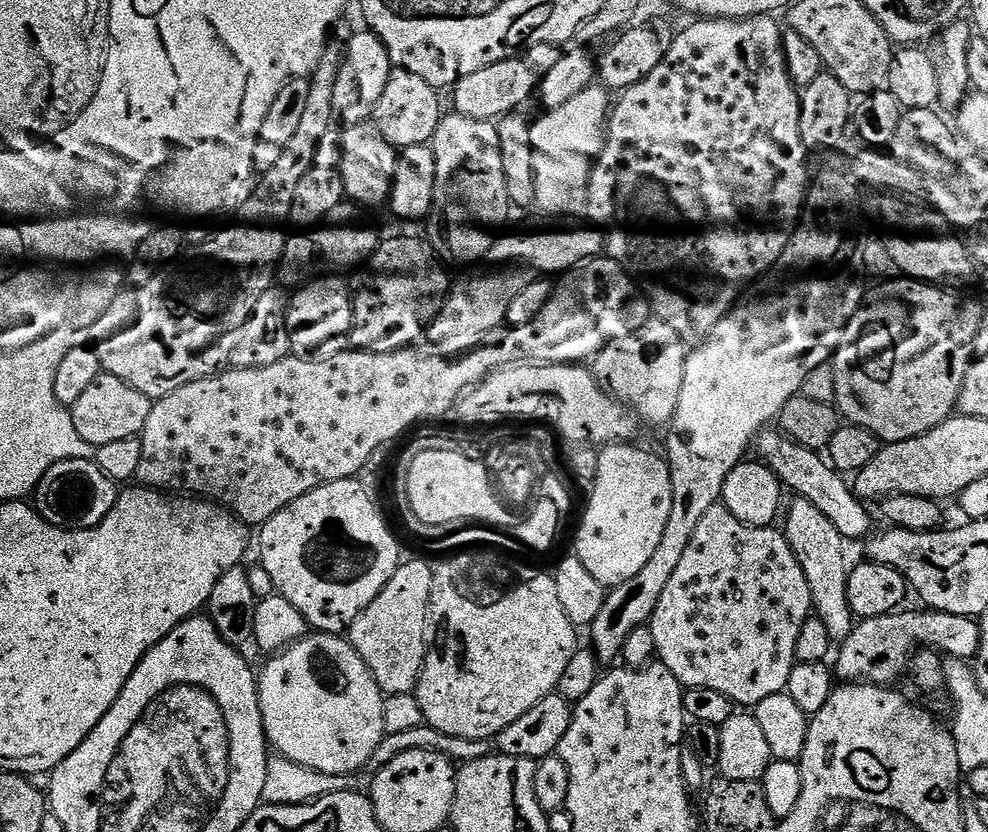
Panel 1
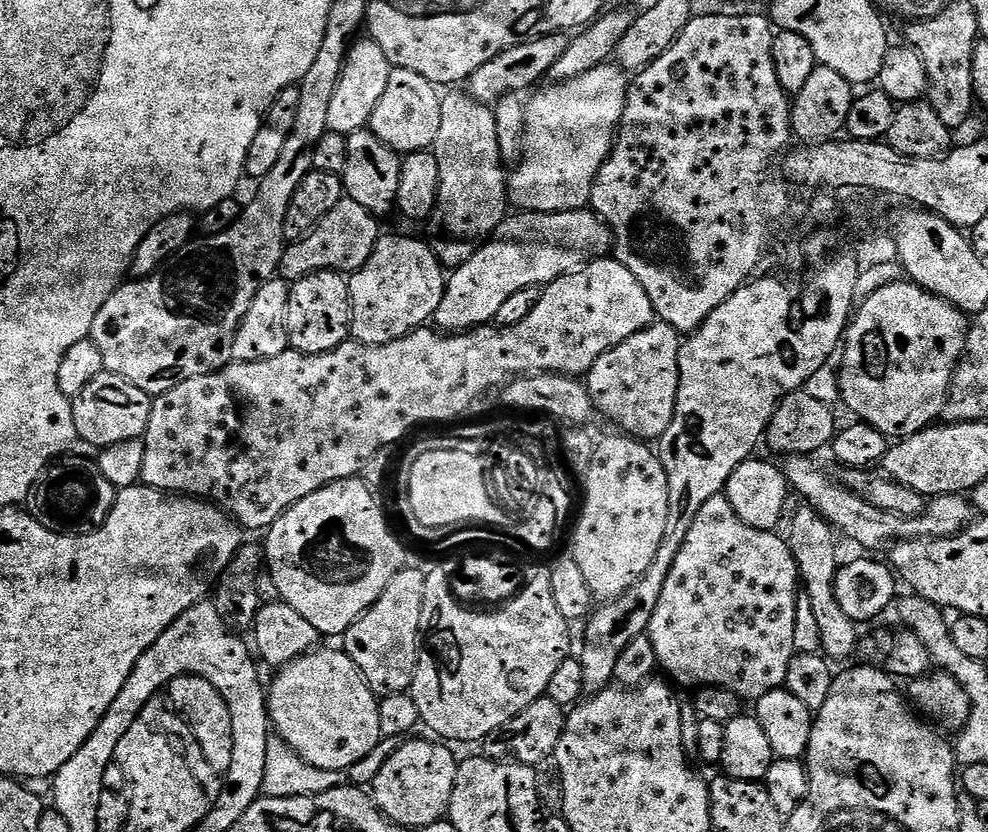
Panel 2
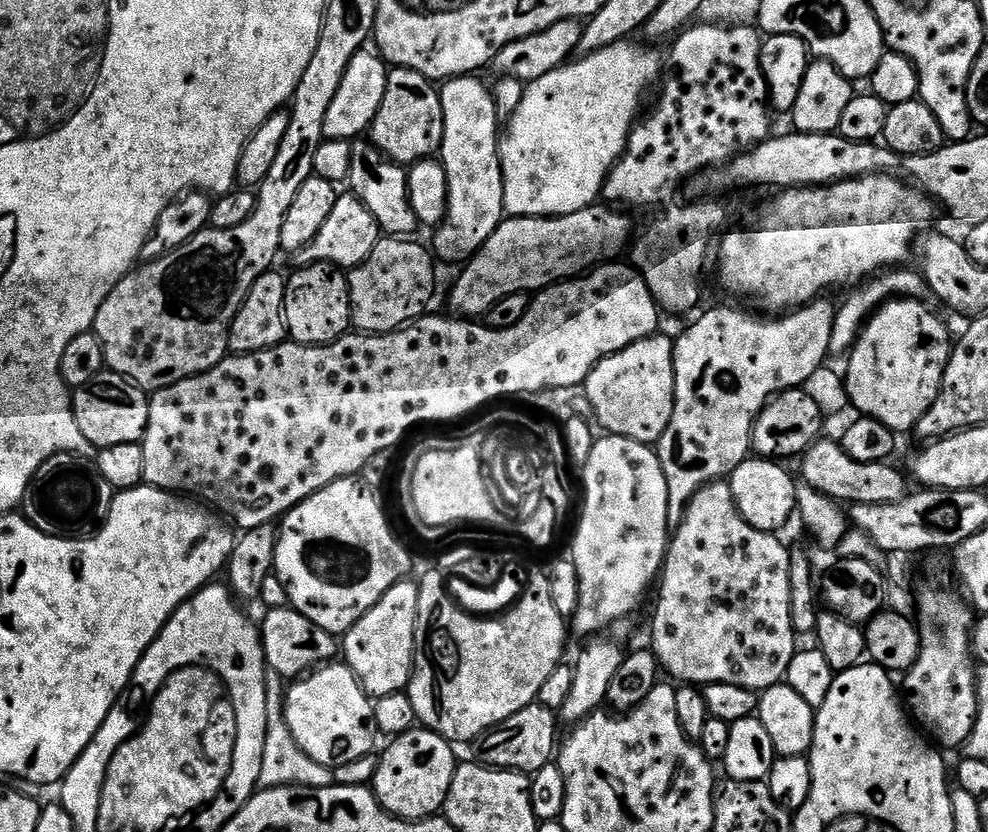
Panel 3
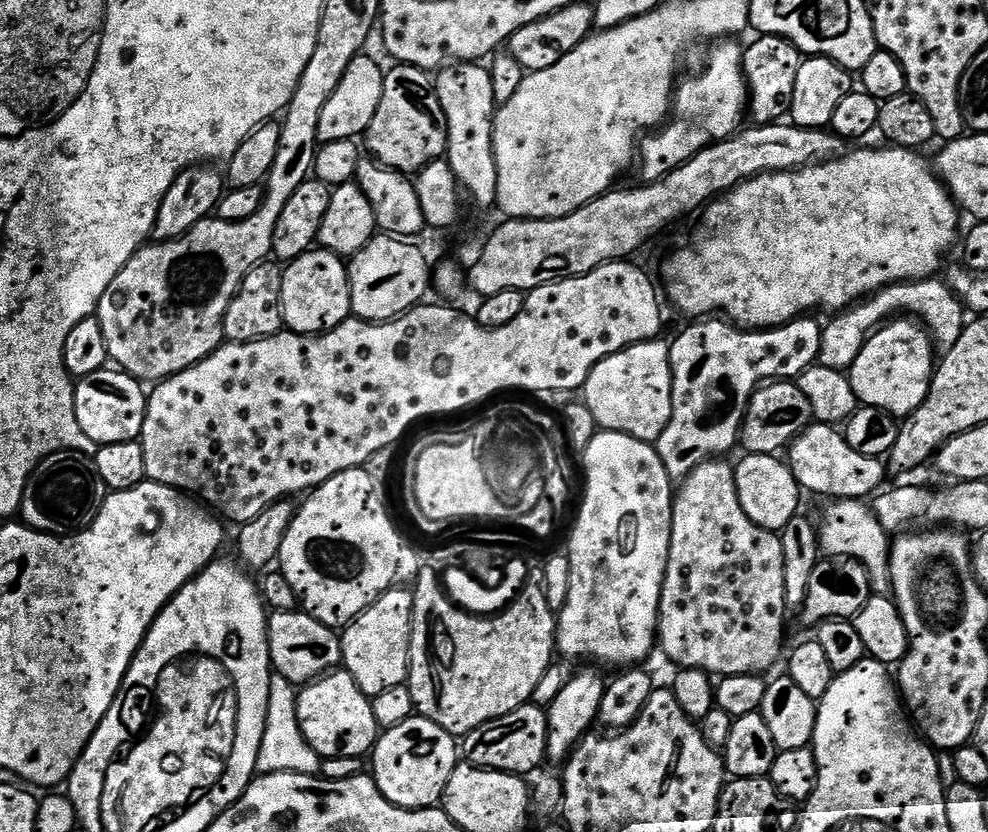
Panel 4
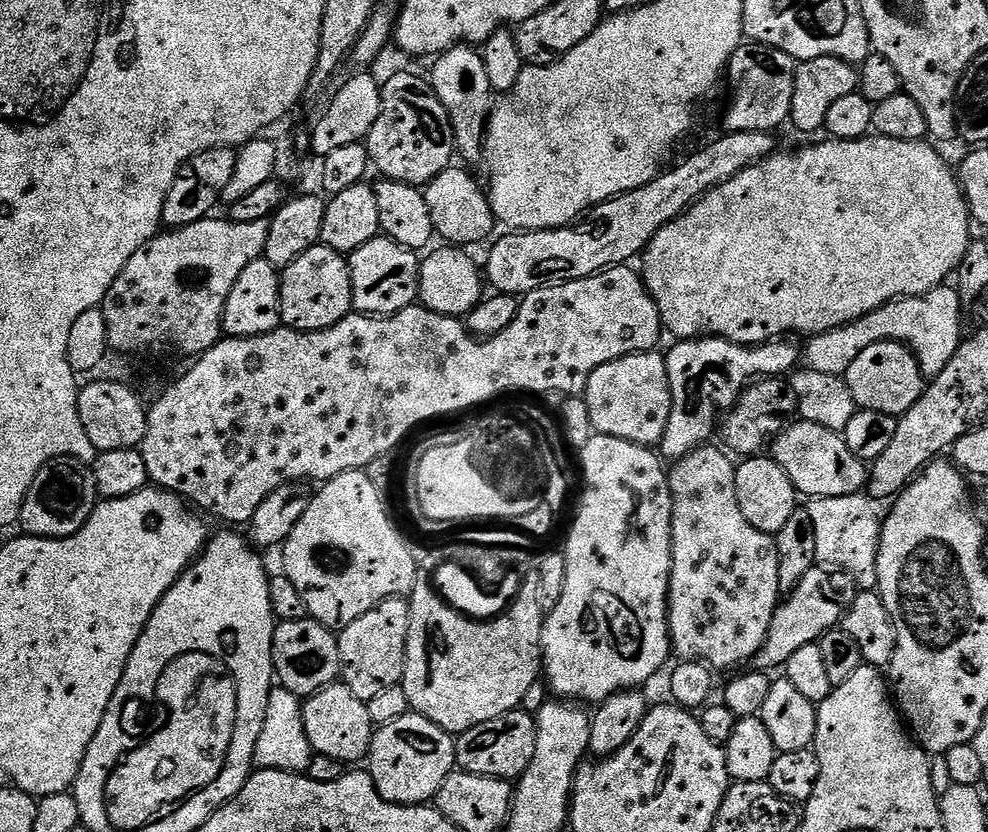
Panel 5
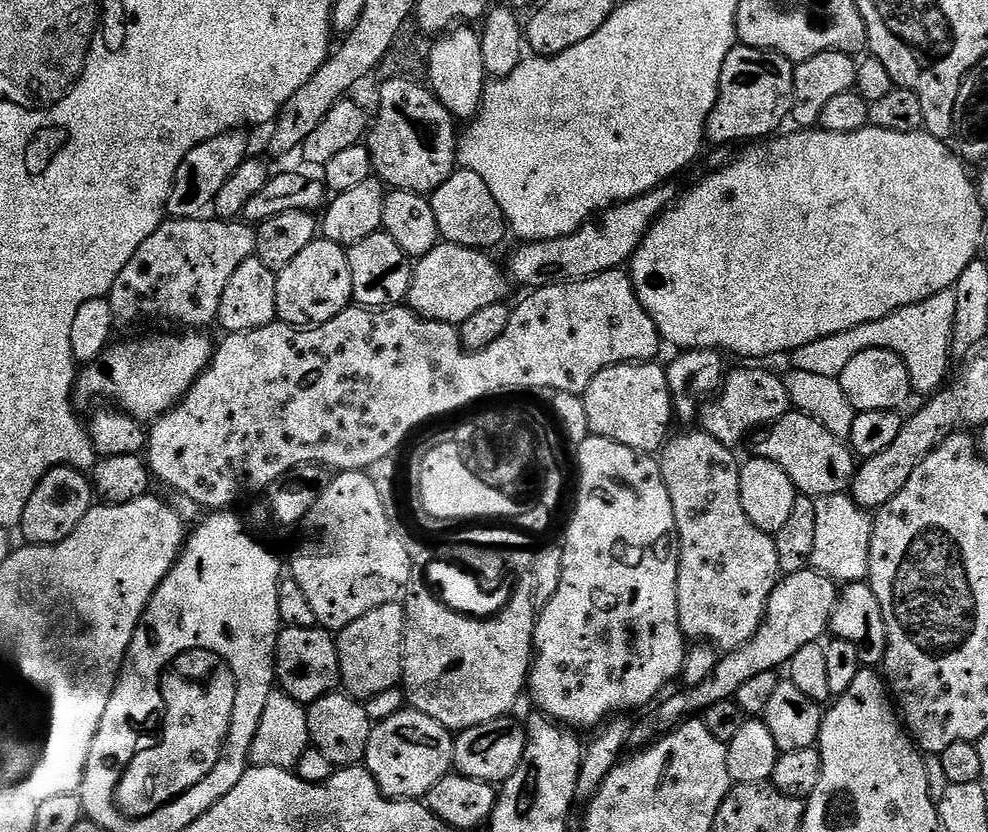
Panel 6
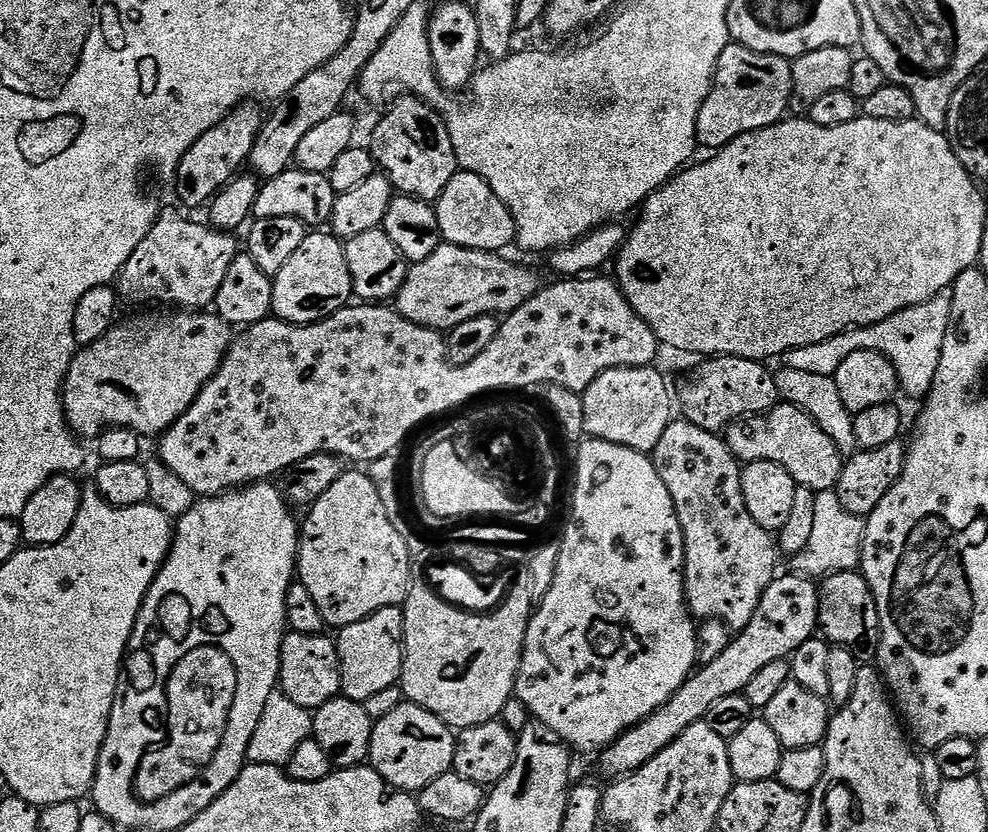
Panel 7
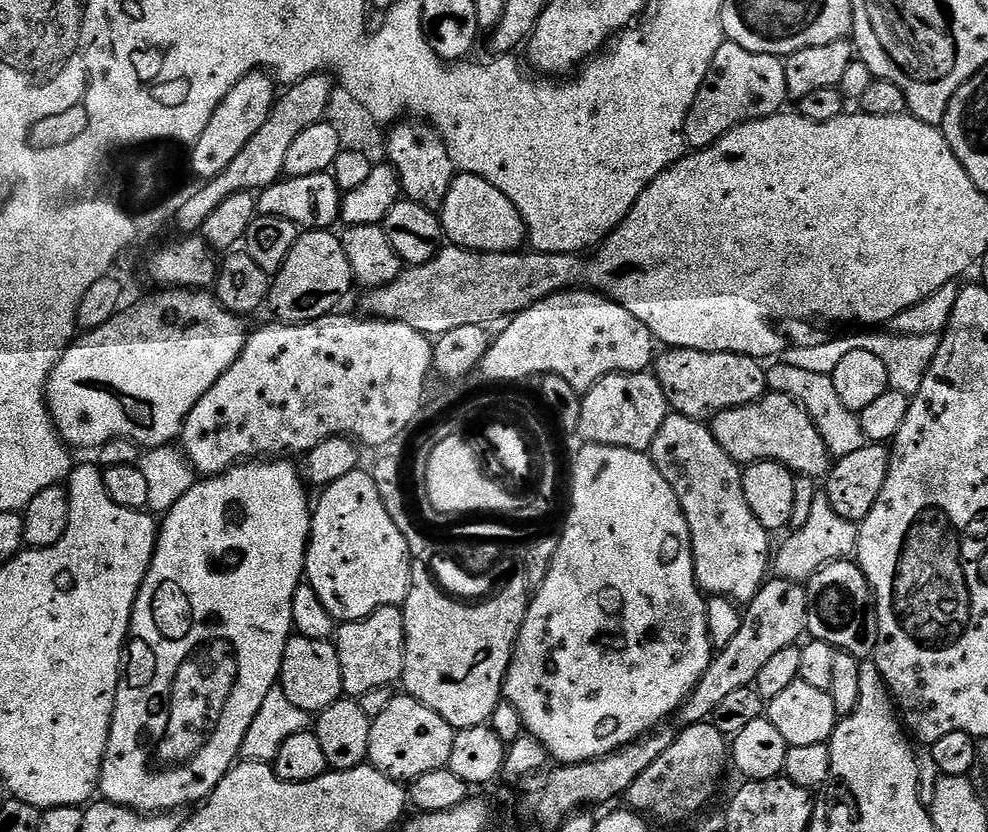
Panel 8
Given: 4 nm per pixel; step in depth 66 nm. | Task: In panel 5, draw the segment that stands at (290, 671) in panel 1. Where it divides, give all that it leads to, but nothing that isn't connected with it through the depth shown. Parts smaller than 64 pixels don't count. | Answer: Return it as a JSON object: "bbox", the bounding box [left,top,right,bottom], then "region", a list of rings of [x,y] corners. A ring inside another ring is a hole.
{"bbox":[303,682,374,766],"region":[[[343,682],[331,684],[303,701],[306,738],[310,738],[313,753],[341,760],[352,766],[355,760],[363,761],[372,748],[374,725],[368,713],[367,703],[354,694]]]}

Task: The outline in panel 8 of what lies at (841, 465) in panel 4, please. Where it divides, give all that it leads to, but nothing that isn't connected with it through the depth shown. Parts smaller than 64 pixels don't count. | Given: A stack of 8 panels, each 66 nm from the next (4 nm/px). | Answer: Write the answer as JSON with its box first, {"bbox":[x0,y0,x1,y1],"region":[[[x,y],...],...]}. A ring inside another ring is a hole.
{"bbox":[710,391,834,478],"region":[[[769,391],[761,400],[750,402],[746,406],[722,410],[712,417],[710,427],[714,438],[718,438],[718,446],[722,446],[722,450],[726,450],[726,454],[730,454],[730,458],[734,458],[741,466],[756,464],[759,460],[773,460],[789,468],[793,474],[824,478],[834,463],[833,457],[829,456],[826,450],[826,442],[822,442],[822,434],[818,434],[818,426],[814,426],[810,414],[806,414],[804,407],[784,392]]]}

